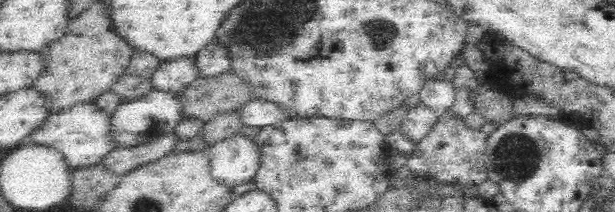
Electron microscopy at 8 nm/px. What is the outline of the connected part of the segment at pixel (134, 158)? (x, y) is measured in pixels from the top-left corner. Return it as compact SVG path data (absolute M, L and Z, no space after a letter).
M175 130L162 134L152 142L144 142L138 146L120 146L109 152L103 160L110 170L120 176L134 170L136 167L160 160L163 156L170 155L179 138Z

